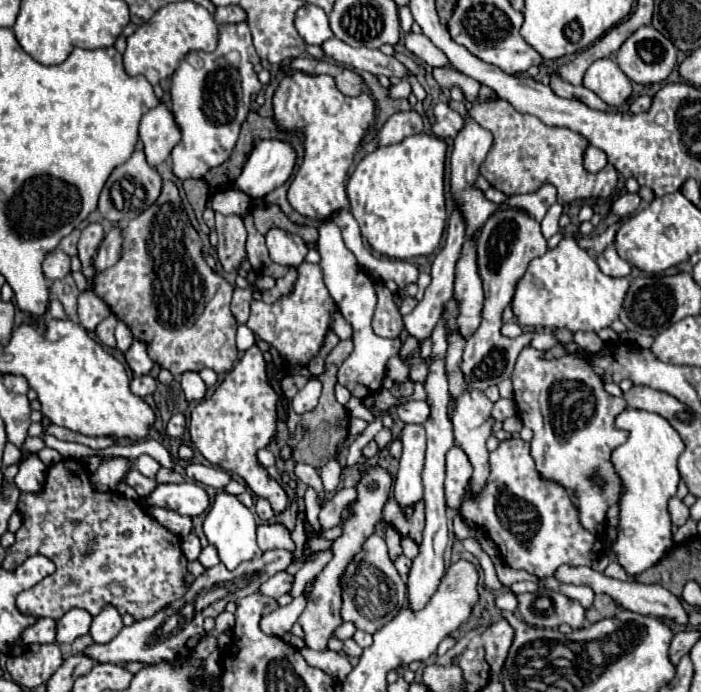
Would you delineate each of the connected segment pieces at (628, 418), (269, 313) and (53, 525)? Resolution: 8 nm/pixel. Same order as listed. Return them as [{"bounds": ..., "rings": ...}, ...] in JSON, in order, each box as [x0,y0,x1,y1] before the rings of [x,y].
[{"bounds":[606,409,684,575],"rings":[[[624,409],[616,421],[616,429],[628,431],[628,441],[612,451],[612,465],[620,477],[620,523],[618,535],[606,549],[626,569],[628,575],[640,575],[642,571],[656,565],[674,545],[672,541],[672,519],[668,501],[676,495],[680,483],[678,457],[684,451],[684,441],[678,431],[658,413]]]},{"bounds":[250,263,336,365],"rings":[[[302,263],[298,267],[298,281],[294,291],[288,297],[282,297],[274,305],[266,305],[264,301],[252,301],[250,313],[250,329],[270,345],[278,349],[278,353],[290,363],[306,365],[312,357],[318,355],[324,335],[330,327],[330,315],[336,309],[336,303],[328,295],[328,289],[322,281],[322,269],[314,263]]]},{"bounds":[2,459,188,621],"rings":[[[62,459],[52,465],[48,469],[46,487],[38,495],[20,495],[18,511],[22,513],[22,527],[16,531],[16,543],[8,549],[2,567],[6,571],[14,571],[28,557],[38,553],[48,555],[56,563],[54,575],[16,597],[16,607],[24,615],[32,615],[36,619],[60,619],[66,611],[78,607],[96,617],[106,605],[112,605],[120,615],[130,613],[140,621],[180,599],[188,589],[184,583],[188,561],[180,549],[180,537],[162,527],[138,501],[126,499],[120,493],[94,491],[90,487],[88,469],[82,461]]]}]

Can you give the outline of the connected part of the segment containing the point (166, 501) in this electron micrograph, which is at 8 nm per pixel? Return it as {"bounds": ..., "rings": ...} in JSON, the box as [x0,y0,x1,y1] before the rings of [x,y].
{"bounds":[144,483,210,517],"rings":[[[180,483],[180,485],[156,485],[156,489],[144,497],[144,505],[148,507],[162,507],[162,509],[170,509],[176,511],[180,515],[190,515],[196,517],[200,513],[204,513],[210,505],[210,499],[206,495],[206,491],[196,485],[196,483]]]}

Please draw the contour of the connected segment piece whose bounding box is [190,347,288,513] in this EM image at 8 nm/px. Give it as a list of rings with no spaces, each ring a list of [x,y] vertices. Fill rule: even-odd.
[[[250,347],[234,369],[226,375],[220,387],[210,399],[200,401],[190,415],[190,437],[194,447],[214,465],[230,469],[244,477],[248,487],[272,503],[276,513],[282,513],[288,505],[286,491],[268,475],[256,461],[256,451],[266,447],[277,435],[276,404],[278,395],[268,383],[266,361],[258,347]]]

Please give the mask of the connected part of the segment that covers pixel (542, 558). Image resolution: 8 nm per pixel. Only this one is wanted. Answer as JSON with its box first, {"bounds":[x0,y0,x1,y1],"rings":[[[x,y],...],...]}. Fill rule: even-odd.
{"bounds":[462,439,604,579],"rings":[[[508,439],[502,441],[498,445],[496,451],[490,453],[490,479],[486,483],[486,489],[482,491],[482,495],[476,497],[468,491],[466,493],[466,503],[462,505],[462,517],[474,521],[476,525],[486,525],[490,537],[494,539],[494,543],[500,549],[500,555],[504,559],[506,565],[514,567],[514,569],[524,569],[540,579],[544,577],[554,577],[558,565],[590,565],[594,561],[594,557],[600,557],[604,553],[604,545],[594,539],[594,535],[590,535],[588,531],[582,529],[582,525],[578,523],[578,511],[574,507],[574,499],[570,495],[570,491],[566,491],[564,487],[558,487],[554,483],[546,483],[544,479],[538,479],[538,473],[534,471],[534,459],[530,457],[530,443],[518,439]]]}

